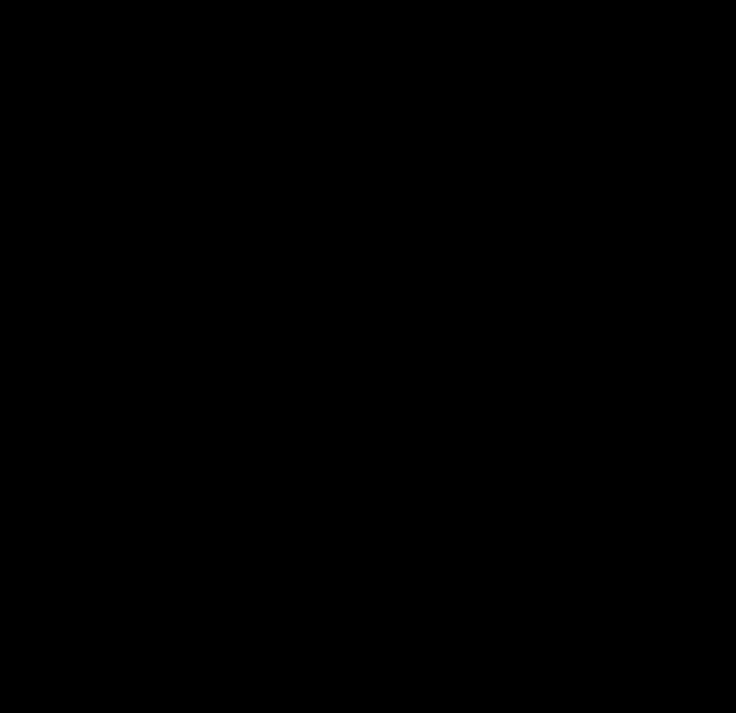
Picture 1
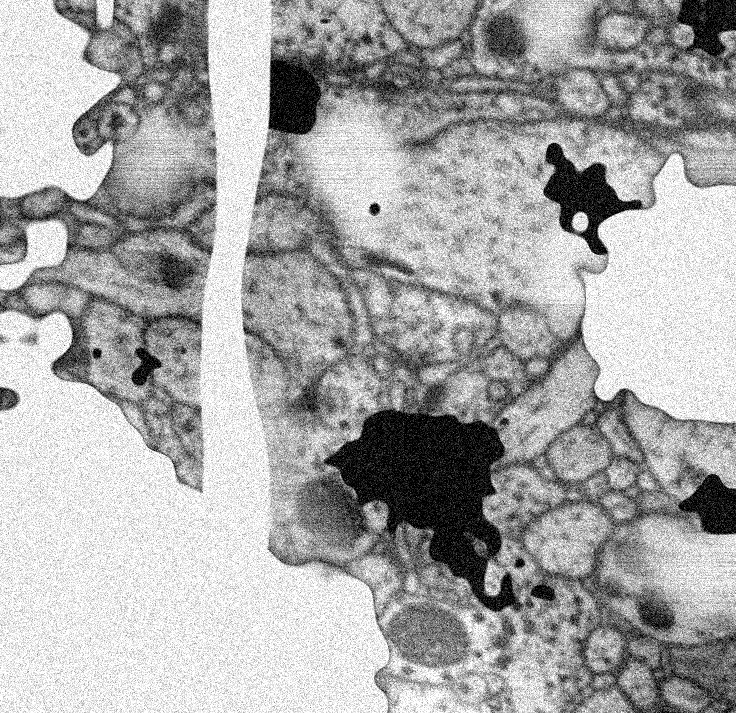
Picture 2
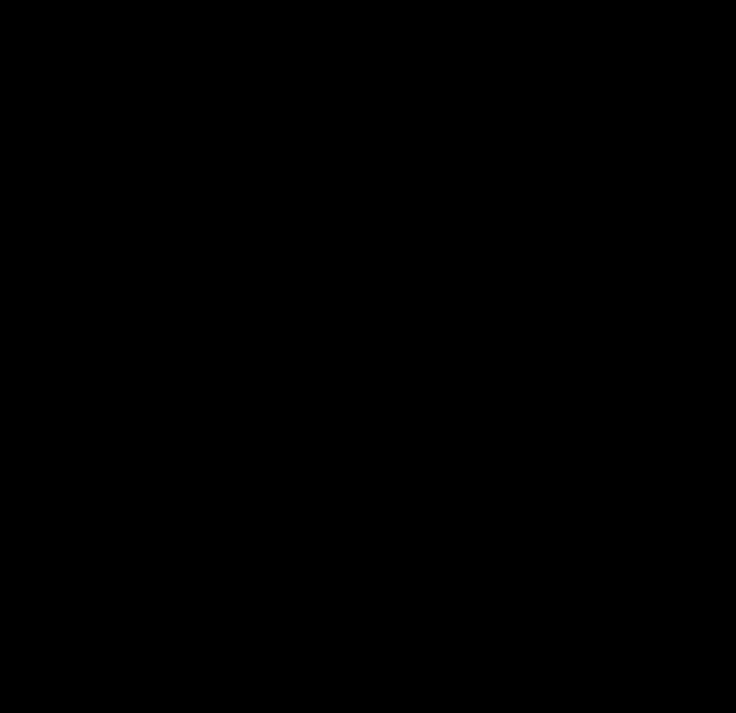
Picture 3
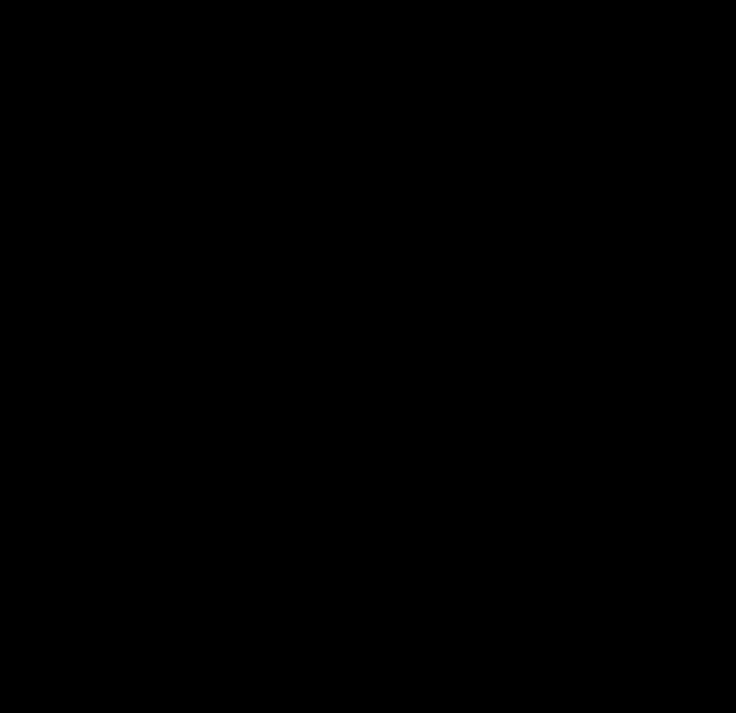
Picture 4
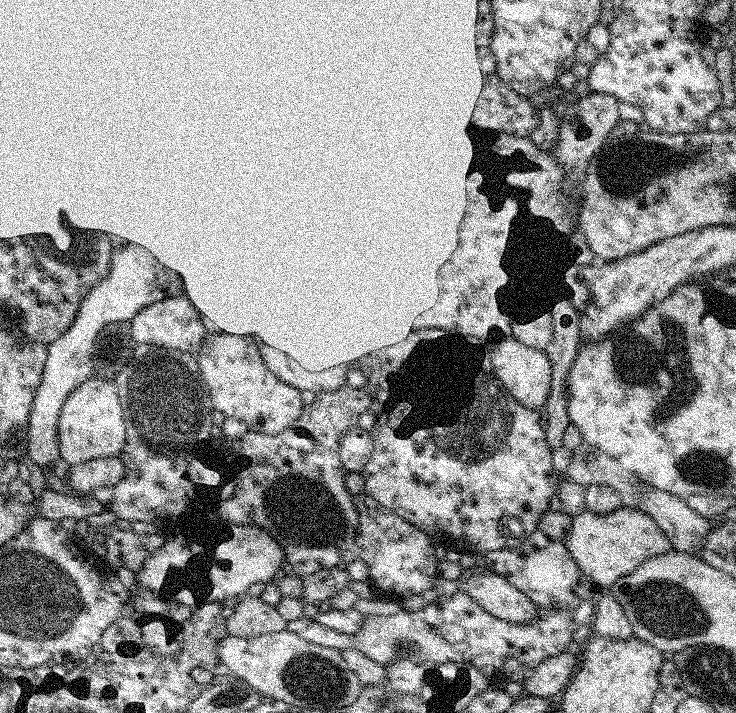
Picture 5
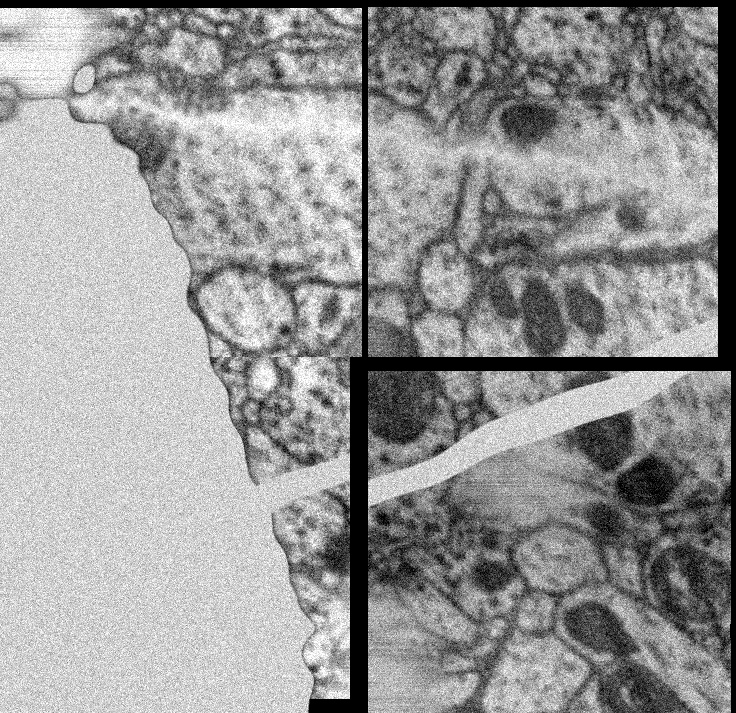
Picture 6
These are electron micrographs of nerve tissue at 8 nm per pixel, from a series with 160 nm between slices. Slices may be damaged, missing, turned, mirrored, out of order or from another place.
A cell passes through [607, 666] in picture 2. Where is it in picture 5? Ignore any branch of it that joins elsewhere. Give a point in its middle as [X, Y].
[549, 678]

